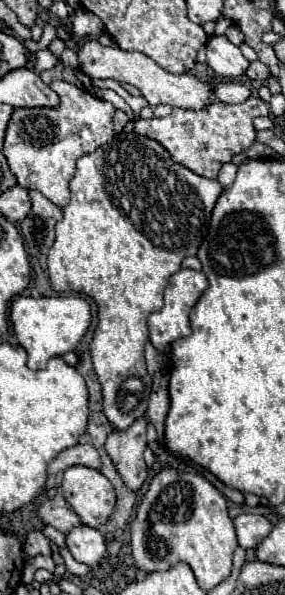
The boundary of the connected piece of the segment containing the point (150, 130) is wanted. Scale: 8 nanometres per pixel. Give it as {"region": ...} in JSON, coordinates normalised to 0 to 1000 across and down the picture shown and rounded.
{"region":[[[881,161],[881,168],[860,168],[853,175],[782,175],[747,171],[719,185],[642,185],[614,182],[579,198],[530,198],[530,202],[481,202],[474,222],[523,229],[537,235],[558,235],[607,262],[607,269],[628,269],[628,276],[670,282],[698,296],[761,299],[768,282],[789,272],[811,272],[818,259],[874,249],[895,239],[895,215],[888,198],[937,195],[944,178],[902,161]]]}

